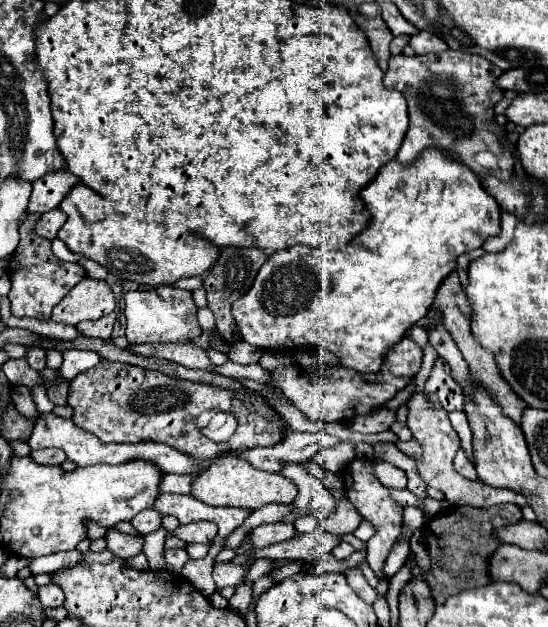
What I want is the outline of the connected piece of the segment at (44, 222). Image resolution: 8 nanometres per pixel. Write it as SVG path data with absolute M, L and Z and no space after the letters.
M50 210L46 214L42 214L34 226L36 234L46 238L46 240L54 240L56 238L56 232L62 228L66 216L60 212L60 210Z

